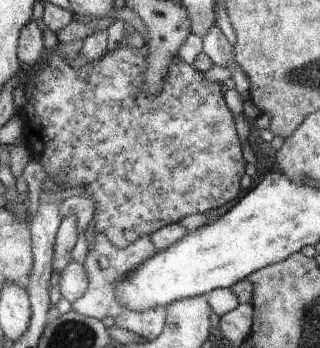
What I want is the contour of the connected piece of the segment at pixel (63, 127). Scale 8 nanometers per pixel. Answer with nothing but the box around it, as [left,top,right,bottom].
[22,44,246,249]

